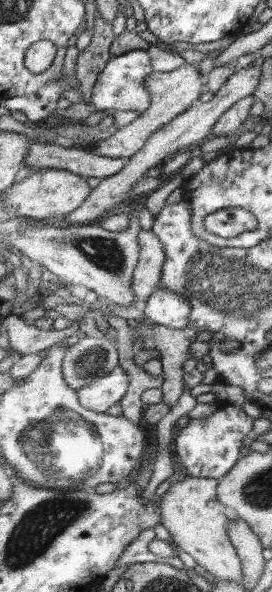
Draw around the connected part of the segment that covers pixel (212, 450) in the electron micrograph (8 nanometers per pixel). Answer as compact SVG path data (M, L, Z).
M234 404L220 405L216 413L207 419L193 419L175 437L175 451L187 476L219 479L225 476L239 461L243 439L252 434L254 419L246 415L242 408Z

